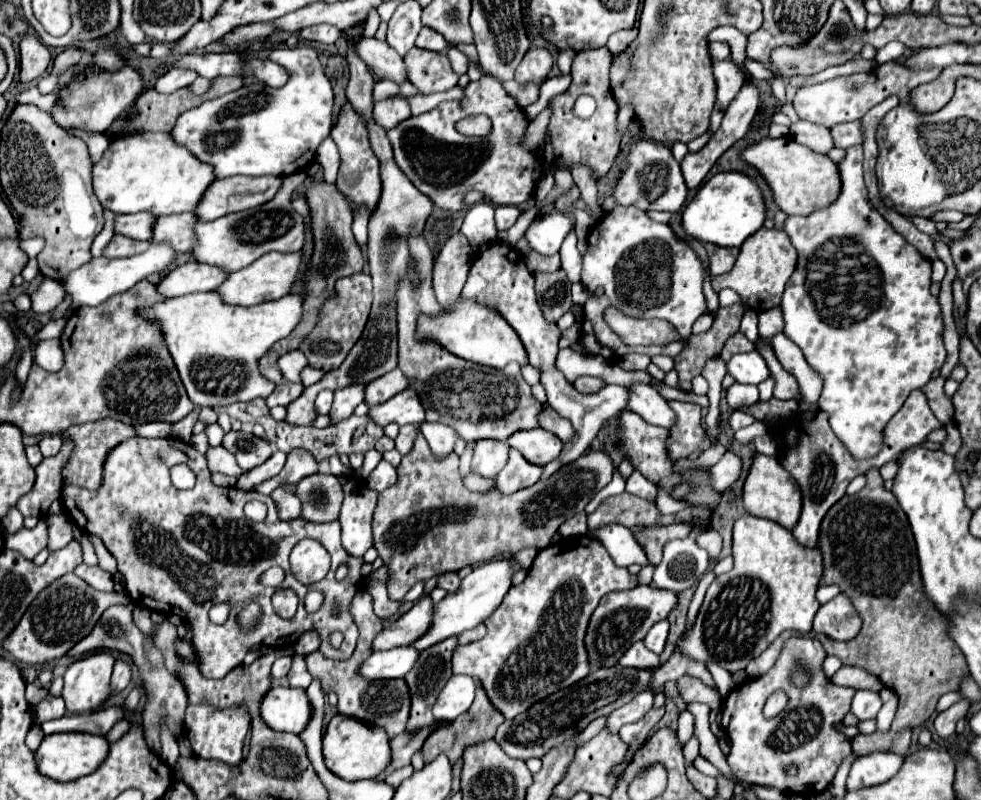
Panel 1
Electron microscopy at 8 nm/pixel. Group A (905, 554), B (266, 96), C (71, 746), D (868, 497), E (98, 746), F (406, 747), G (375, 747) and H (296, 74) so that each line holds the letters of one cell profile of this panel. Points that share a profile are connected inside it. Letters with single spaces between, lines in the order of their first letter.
A D
B H
C E
F
G

